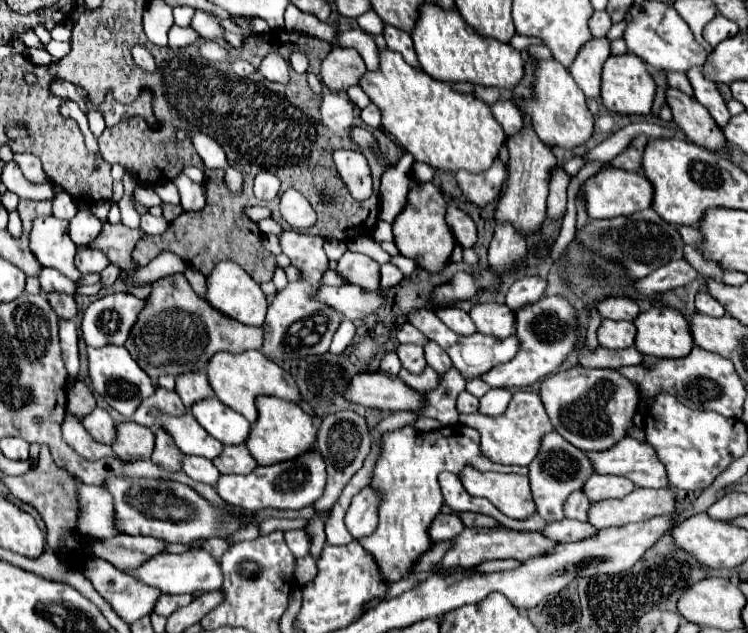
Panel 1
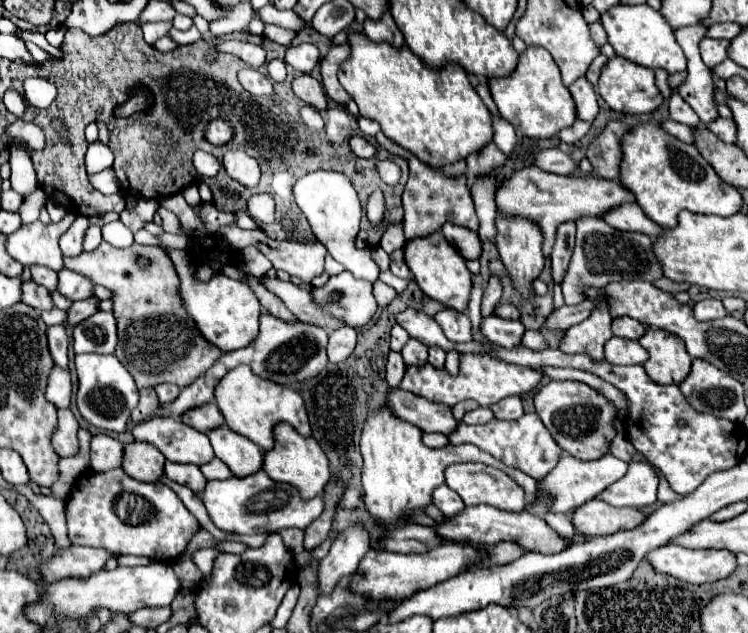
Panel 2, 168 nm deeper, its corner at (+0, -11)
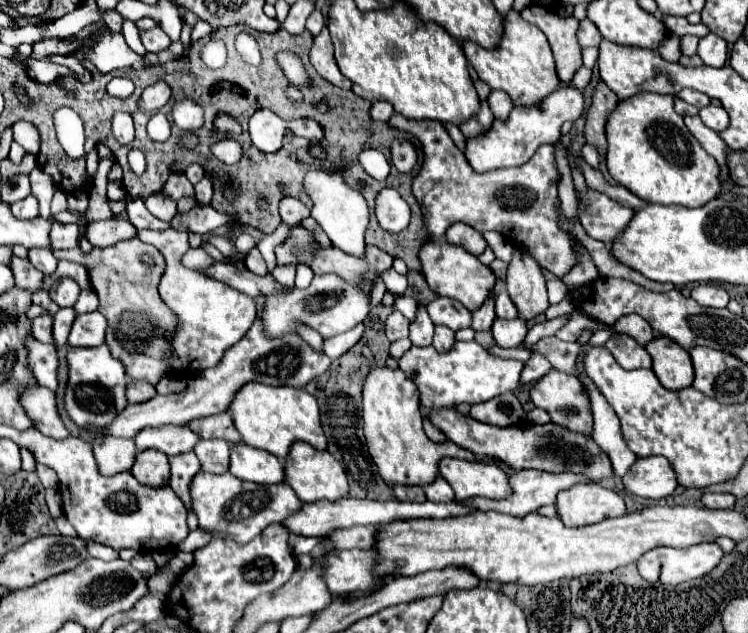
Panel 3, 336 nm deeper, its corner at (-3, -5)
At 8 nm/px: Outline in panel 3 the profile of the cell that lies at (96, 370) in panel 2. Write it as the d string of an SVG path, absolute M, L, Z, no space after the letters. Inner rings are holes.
M106 344L96 346L96 348L70 348L68 350L68 364L70 364L70 378L68 378L68 388L66 388L66 410L68 416L78 424L78 426L108 426L120 410L124 410L126 400L126 386L128 386L128 376L120 360L112 358L110 350Z

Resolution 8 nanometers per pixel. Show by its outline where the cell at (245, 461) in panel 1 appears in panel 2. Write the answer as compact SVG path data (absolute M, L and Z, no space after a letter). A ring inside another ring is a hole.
M213 458L213 460L205 462L205 464L201 464L199 468L201 468L201 472L203 472L203 476L205 476L207 480L225 480L225 478L231 478L231 476L233 476L233 474L229 472L227 464L221 462L219 458Z

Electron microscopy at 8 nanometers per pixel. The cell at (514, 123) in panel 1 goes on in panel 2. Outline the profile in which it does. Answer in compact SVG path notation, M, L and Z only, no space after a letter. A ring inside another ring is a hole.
M551 148L551 150L539 150L539 152L535 154L535 164L537 164L541 170L551 172L551 174L571 176L571 174L579 172L577 162L575 162L569 154L561 152L561 150L557 150L557 148Z

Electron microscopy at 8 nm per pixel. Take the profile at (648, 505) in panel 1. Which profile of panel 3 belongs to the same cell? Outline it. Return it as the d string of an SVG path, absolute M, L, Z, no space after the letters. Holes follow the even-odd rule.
M576 484L560 492L556 508L566 526L588 526L626 514L624 498L598 484Z

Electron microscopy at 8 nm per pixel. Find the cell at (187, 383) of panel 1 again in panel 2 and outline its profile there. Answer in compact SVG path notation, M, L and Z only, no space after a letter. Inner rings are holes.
M207 404L205 408L193 408L193 412L185 412L185 416L181 416L181 422L185 422L187 426L207 434L219 426L225 424L223 414L219 412L217 404Z

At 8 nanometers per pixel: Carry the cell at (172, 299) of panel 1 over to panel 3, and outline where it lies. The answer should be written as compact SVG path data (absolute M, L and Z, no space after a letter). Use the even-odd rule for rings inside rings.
M132 238L108 248L92 248L90 254L82 254L80 264L88 270L92 288L100 298L98 312L108 320L106 344L110 346L112 356L124 364L130 378L156 386L172 370L170 338L180 324L158 294L158 282L166 268L164 256L154 246ZM144 252L154 258L154 268L148 268L138 260Z

